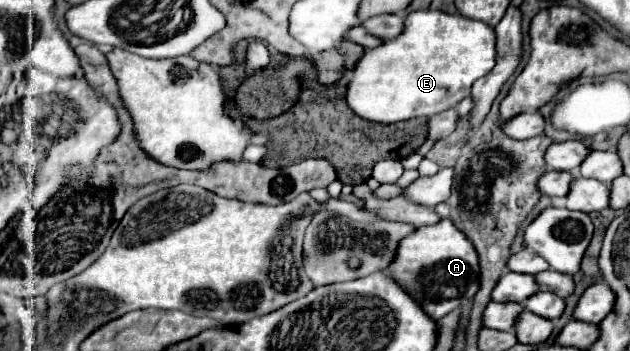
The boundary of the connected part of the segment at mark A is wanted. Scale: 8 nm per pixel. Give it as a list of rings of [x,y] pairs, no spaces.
[[[439,220],[433,226],[421,226],[399,240],[393,262],[383,270],[395,280],[431,320],[439,320],[461,302],[471,300],[479,290],[479,264],[471,242],[451,220]]]

